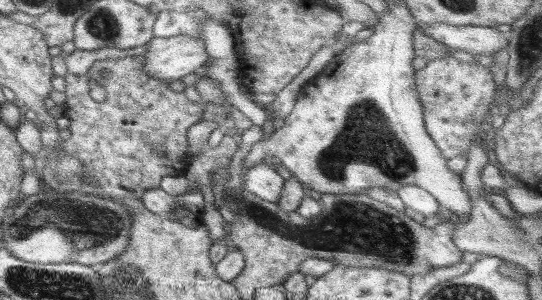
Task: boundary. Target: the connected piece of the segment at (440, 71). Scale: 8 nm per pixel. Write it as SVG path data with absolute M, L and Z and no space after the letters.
M454 57L439 58L416 70L414 79L427 132L441 154L449 160L466 156L470 144L476 139L481 141L483 114L490 110L499 93L490 68L478 63L458 62Z

